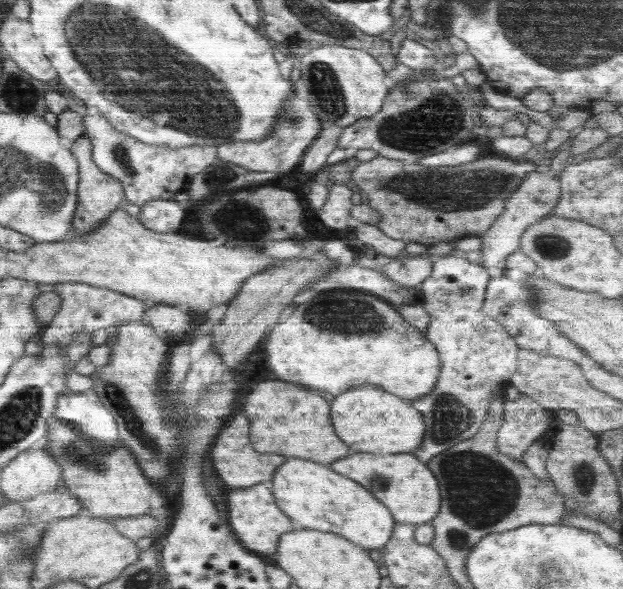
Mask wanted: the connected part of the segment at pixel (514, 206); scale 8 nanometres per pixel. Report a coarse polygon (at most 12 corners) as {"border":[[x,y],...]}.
{"border":[[532,171],[481,234],[475,257],[503,275],[526,228],[558,204],[559,179]]}

